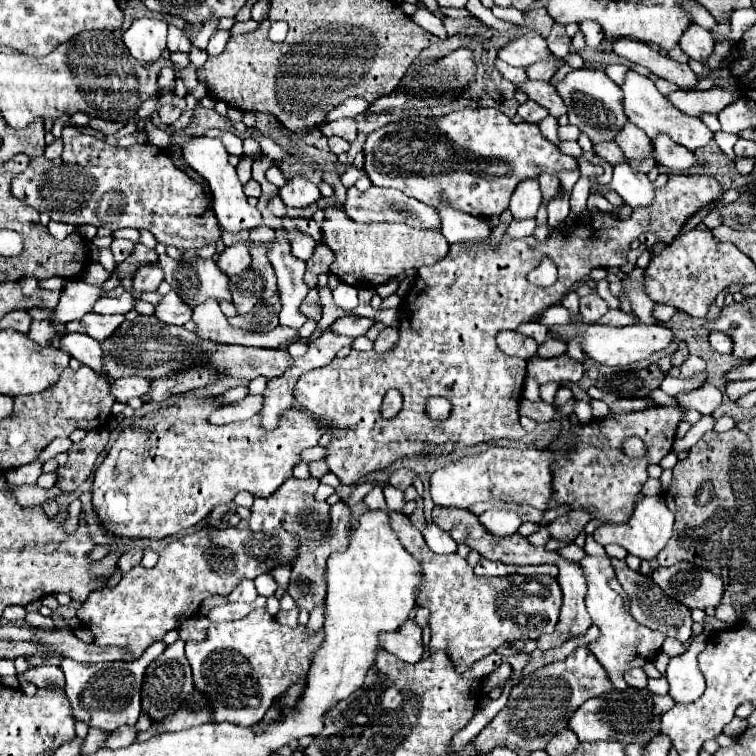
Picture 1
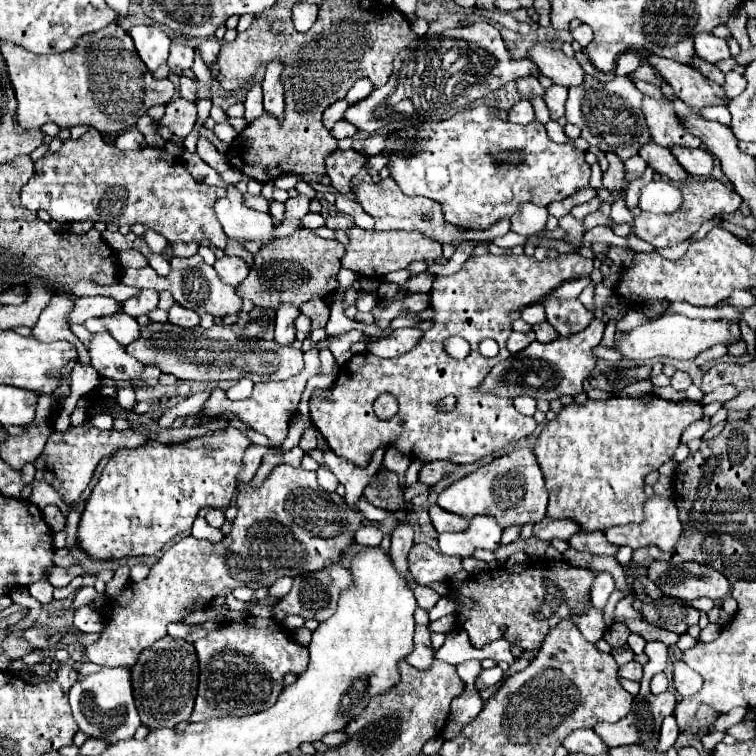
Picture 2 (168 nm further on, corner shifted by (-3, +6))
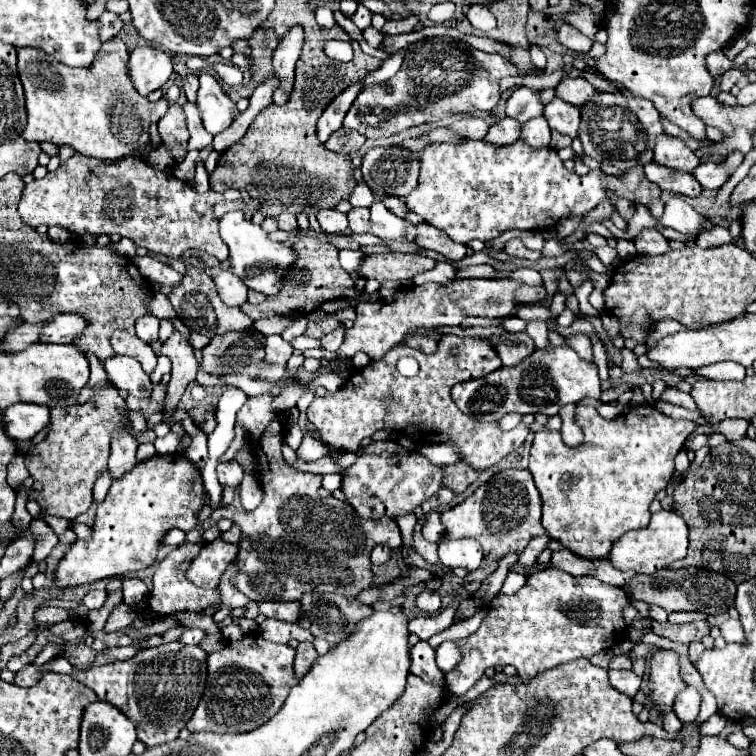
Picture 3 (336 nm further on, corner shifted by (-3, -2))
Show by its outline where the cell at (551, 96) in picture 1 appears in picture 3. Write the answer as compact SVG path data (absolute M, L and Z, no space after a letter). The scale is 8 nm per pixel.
M558 96L546 104L544 118L548 120L552 130L558 130L562 134L568 134L572 138L578 136L578 124L580 124L580 110L574 106L568 106L568 102L560 100Z

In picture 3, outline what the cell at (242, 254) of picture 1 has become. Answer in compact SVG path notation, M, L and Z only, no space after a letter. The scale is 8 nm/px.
M220 270L214 278L214 284L216 284L216 290L218 290L220 298L224 300L224 304L242 306L246 302L248 288L230 270Z

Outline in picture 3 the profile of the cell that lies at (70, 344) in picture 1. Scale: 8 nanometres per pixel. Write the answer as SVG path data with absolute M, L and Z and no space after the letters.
M114 354L112 358L108 358L108 362L104 362L104 370L108 374L108 380L116 388L126 390L130 396L136 396L136 398L148 398L150 396L152 382L134 358Z

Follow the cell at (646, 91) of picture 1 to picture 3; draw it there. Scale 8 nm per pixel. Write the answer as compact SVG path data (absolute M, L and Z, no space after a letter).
M660 134L660 138L656 138L654 162L676 170L692 172L700 164L700 158L694 154L694 150L686 146L684 140L670 134Z

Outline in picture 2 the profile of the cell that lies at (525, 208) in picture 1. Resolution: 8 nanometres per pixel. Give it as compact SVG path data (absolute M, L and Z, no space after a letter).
M524 204L520 210L510 218L510 230L520 236L532 236L536 232L542 232L546 228L548 210L542 206Z

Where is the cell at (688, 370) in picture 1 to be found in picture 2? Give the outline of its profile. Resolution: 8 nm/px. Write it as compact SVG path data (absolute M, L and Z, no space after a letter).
M676 372L672 376L672 388L678 390L678 392L684 392L690 384L692 384L692 380L690 380L690 376L686 372Z

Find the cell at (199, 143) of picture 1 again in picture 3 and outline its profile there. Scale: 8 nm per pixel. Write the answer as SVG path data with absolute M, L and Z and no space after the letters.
M226 212L220 218L220 236L230 248L230 270L244 280L244 284L262 294L276 294L286 268L292 266L296 254L284 242L272 242L268 232L250 222L242 212Z

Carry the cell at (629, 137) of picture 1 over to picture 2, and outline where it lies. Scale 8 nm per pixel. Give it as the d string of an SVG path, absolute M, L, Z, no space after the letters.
M648 142L640 148L640 158L660 176L666 176L670 180L688 180L690 174L680 166L680 162L672 156L670 150L656 146L654 142Z

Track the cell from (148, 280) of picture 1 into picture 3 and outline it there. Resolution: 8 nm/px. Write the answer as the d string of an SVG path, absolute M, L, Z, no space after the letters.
M146 314L144 318L136 320L136 334L144 342L152 342L158 338L158 318L152 314Z

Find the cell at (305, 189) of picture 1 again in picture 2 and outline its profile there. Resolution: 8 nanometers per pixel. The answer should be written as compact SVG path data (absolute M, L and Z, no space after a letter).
M298 194L296 198L288 198L284 204L286 220L300 220L304 214L308 214L308 206L310 206L310 198L306 198L304 194Z

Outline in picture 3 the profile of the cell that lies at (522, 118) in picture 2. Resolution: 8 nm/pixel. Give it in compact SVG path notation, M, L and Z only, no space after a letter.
M502 118L490 126L484 140L490 144L496 144L496 146L512 144L520 138L520 130L522 130L522 124L516 118Z

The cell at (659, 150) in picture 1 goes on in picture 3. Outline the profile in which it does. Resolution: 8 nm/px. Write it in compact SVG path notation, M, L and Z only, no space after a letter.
M735 151L729 154L720 164L700 162L700 166L696 166L692 176L702 184L702 188L716 190L733 175L734 170L742 164L742 160L744 160L744 154Z

